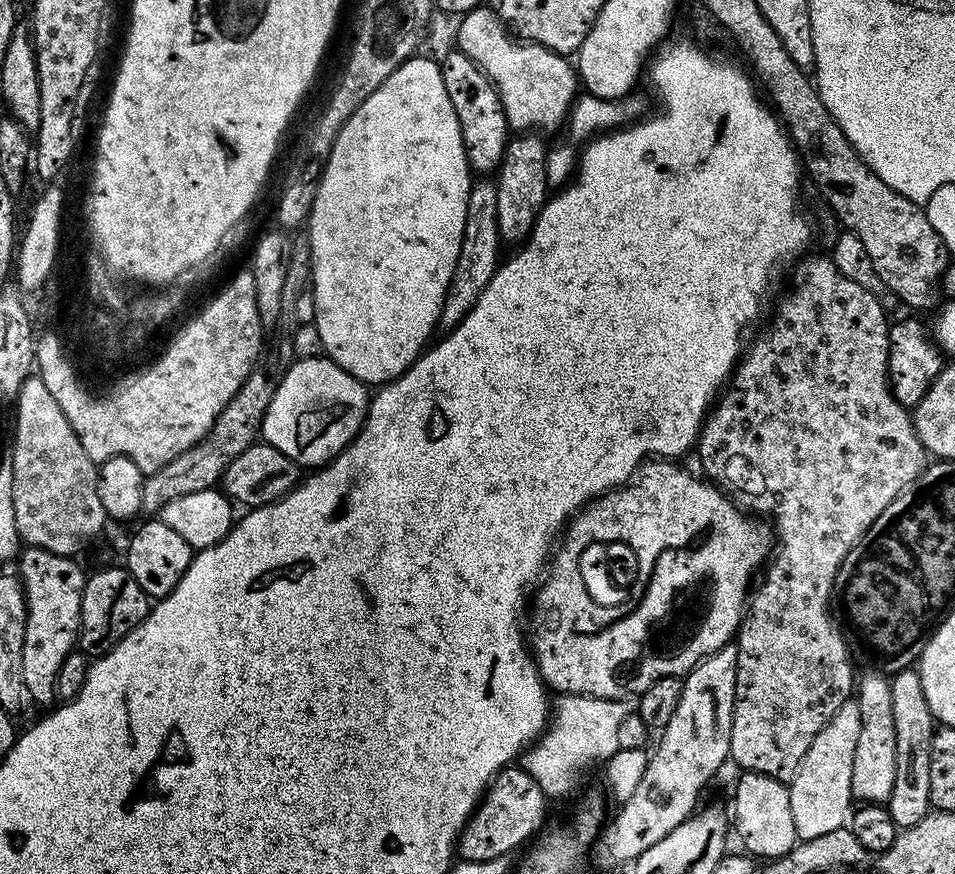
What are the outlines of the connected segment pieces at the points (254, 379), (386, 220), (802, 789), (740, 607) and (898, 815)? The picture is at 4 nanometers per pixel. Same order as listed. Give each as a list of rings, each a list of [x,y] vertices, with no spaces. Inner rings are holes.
[[[253,370],[242,382],[238,394],[226,402],[222,414],[214,418],[214,426],[193,448],[174,457],[166,466],[157,472],[145,475],[144,489],[142,490],[142,509],[148,514],[163,513],[166,502],[174,502],[174,498],[183,498],[186,494],[198,494],[198,490],[216,488],[224,479],[224,471],[246,450],[251,444],[257,443],[264,426],[264,415],[272,401],[274,380],[271,380],[261,370]]]
[[[413,55],[411,60],[398,66],[398,70],[394,70],[394,74],[390,74],[390,78],[386,78],[386,82],[382,82],[382,86],[378,86],[378,90],[374,90],[374,94],[370,94],[370,98],[362,102],[362,106],[358,106],[355,114],[336,135],[336,141],[333,142],[332,150],[323,165],[323,175],[317,186],[311,215],[306,221],[308,245],[312,248],[310,291],[316,302],[314,323],[318,334],[322,334],[324,352],[327,359],[368,386],[383,386],[388,381],[395,380],[420,357],[420,353],[425,351],[426,345],[433,339],[432,331],[437,331],[442,302],[454,274],[454,262],[458,262],[458,250],[462,250],[462,230],[466,230],[466,202],[474,183],[474,173],[468,167],[462,142],[462,130],[458,126],[458,114],[454,114],[450,94],[446,94],[442,70],[435,59],[427,60],[420,55]]]
[[[855,699],[845,700],[842,706],[818,730],[806,758],[798,766],[790,781],[790,814],[794,818],[794,830],[800,840],[813,840],[822,834],[830,834],[845,823],[849,815],[848,802],[853,801],[850,786],[850,770],[854,766],[854,746],[858,746],[858,730],[862,730],[862,717],[858,714]]]
[[[711,482],[704,488],[704,524],[712,524],[712,536],[704,540],[704,548],[698,550],[698,556],[690,552],[663,551],[658,558],[660,564],[654,562],[652,566],[641,566],[639,571],[647,574],[649,601],[640,596],[633,612],[625,611],[605,628],[598,628],[594,633],[576,633],[558,620],[558,614],[554,610],[546,608],[542,612],[530,612],[533,628],[532,636],[530,632],[530,651],[536,661],[536,669],[553,693],[572,693],[612,700],[636,698],[646,690],[646,686],[654,686],[658,678],[683,677],[701,660],[733,643],[736,633],[740,631],[740,619],[744,617],[750,585],[758,569],[773,551],[774,532],[769,525],[768,528],[764,525],[767,523],[763,519],[753,518],[741,511]],[[652,567],[657,569],[655,577],[649,573]]]
[[[915,667],[903,668],[890,680],[890,699],[894,706],[894,790],[886,807],[897,829],[903,830],[922,822],[932,808],[930,802],[930,742],[938,721],[926,702],[922,678]]]

